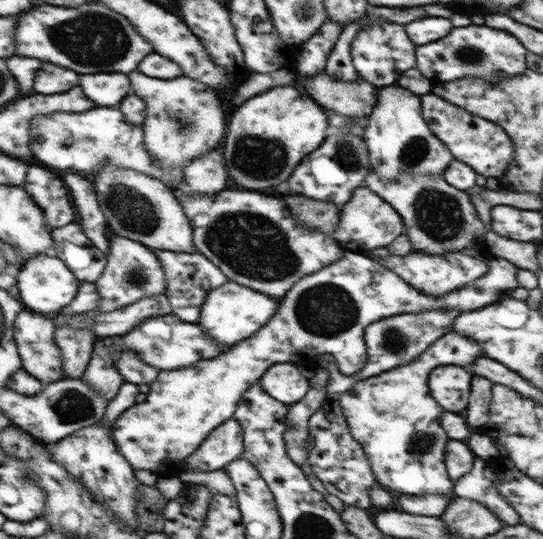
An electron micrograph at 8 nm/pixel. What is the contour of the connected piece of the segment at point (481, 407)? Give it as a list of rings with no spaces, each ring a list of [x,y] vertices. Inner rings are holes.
[[[472,375],[472,392],[466,408],[465,420],[470,426],[481,427],[488,422],[493,382],[480,375]]]

